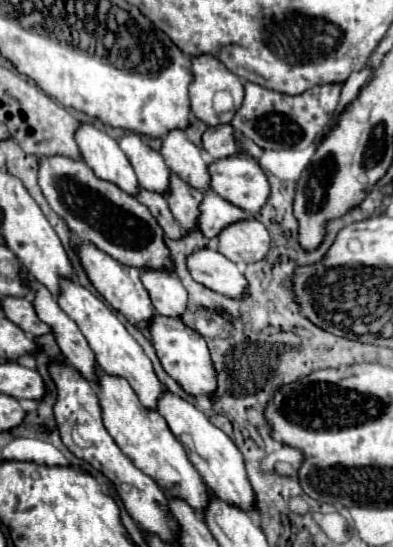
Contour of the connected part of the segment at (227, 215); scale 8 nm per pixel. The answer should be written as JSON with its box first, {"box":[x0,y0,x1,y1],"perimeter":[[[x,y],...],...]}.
{"box":[198,192,248,240],"perimeter":[[[214,192],[206,194],[202,200],[202,206],[198,206],[200,216],[198,216],[198,230],[202,232],[202,236],[206,236],[208,240],[216,238],[220,234],[222,228],[226,228],[232,222],[238,222],[242,218],[248,218],[246,212],[242,212],[240,208],[236,208],[234,204],[222,200],[220,196],[216,196]]]}

